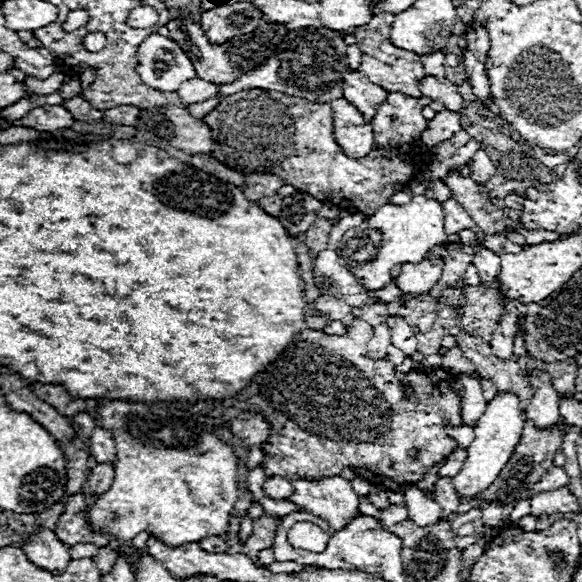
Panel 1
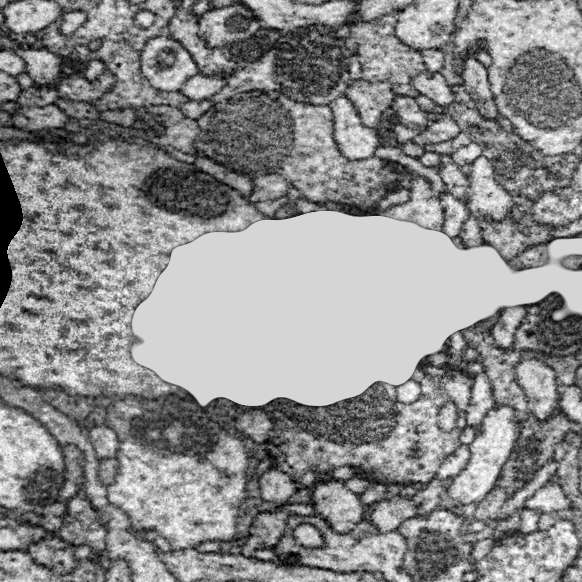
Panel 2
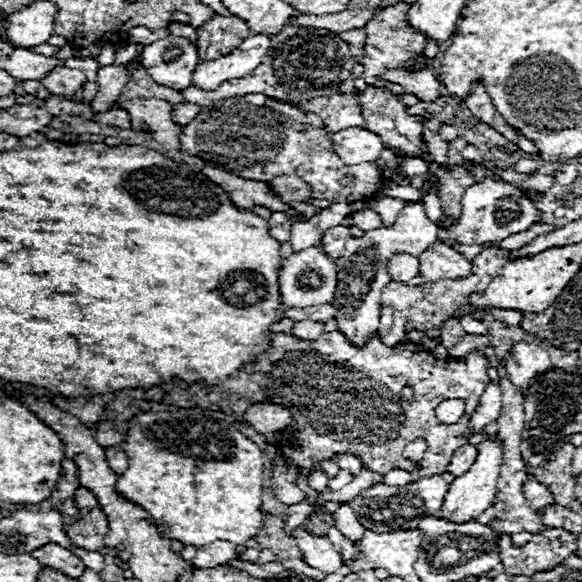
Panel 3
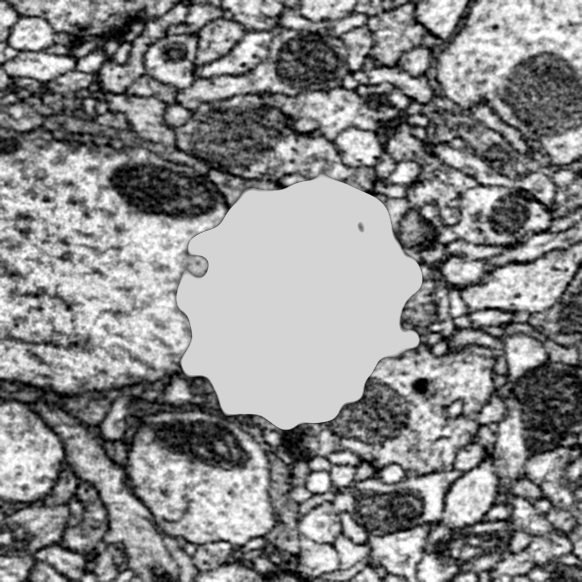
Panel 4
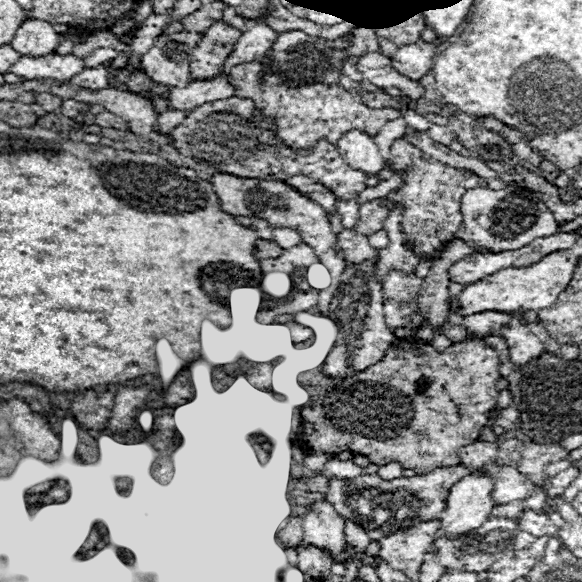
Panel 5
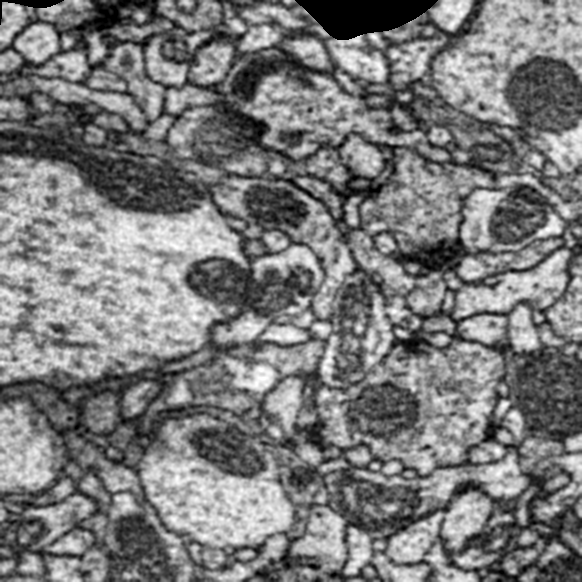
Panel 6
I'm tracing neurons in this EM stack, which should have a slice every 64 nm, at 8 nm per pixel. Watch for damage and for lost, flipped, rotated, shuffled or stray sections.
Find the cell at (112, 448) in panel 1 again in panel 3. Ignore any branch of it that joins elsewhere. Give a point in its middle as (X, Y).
(107, 435)

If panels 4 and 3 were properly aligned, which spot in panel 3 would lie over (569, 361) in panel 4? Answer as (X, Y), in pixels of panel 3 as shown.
(569, 361)

